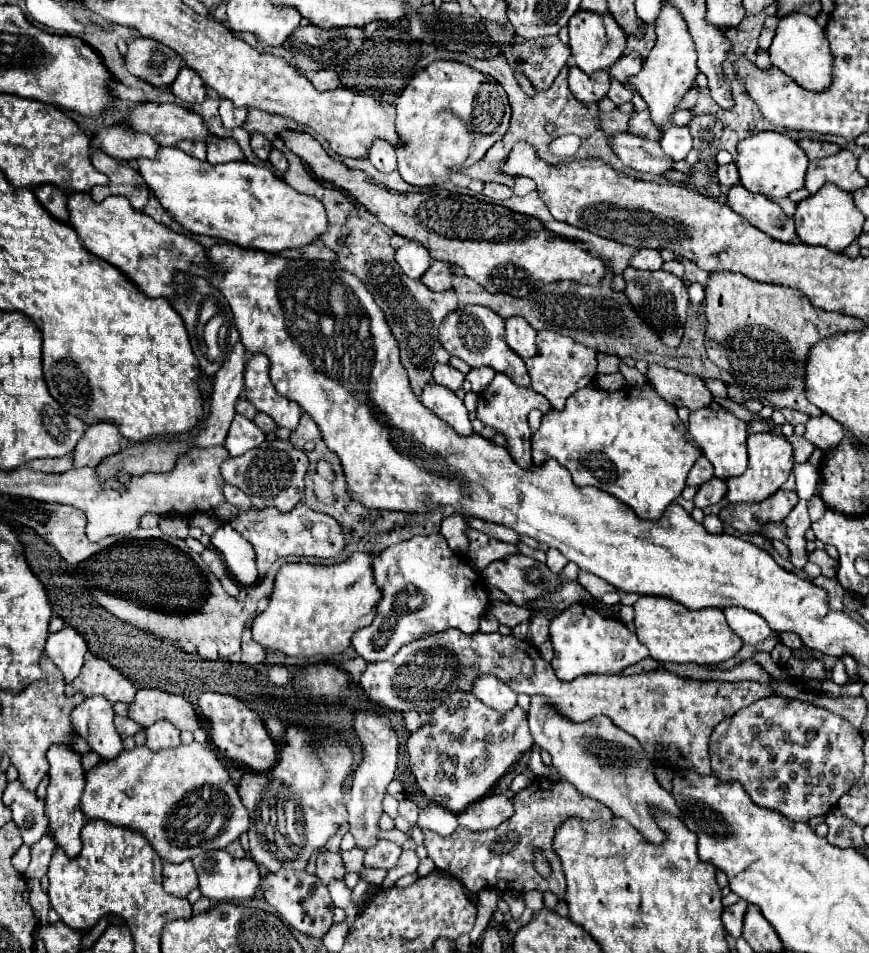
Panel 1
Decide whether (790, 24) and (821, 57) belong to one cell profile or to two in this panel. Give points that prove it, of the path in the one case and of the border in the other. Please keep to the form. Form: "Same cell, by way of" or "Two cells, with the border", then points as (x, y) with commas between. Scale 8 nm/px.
Same cell, by way of (803, 41)

